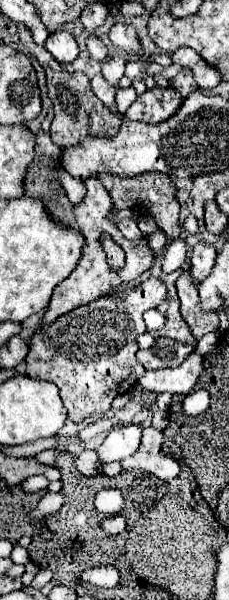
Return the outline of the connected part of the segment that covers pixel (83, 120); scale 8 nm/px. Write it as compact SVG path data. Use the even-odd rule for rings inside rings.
M19 27L19 39L21 43L27 47L27 51L37 57L37 61L41 63L41 67L47 73L47 89L49 89L49 99L53 103L55 109L55 117L51 123L51 139L55 145L59 145L61 149L67 147L77 147L85 135L95 135L95 137L111 137L119 133L121 127L121 117L113 115L93 93L91 89L91 81L85 73L67 73L65 69L61 69L61 65L55 61L55 57L41 45L37 45L31 39L31 33L23 27Z

